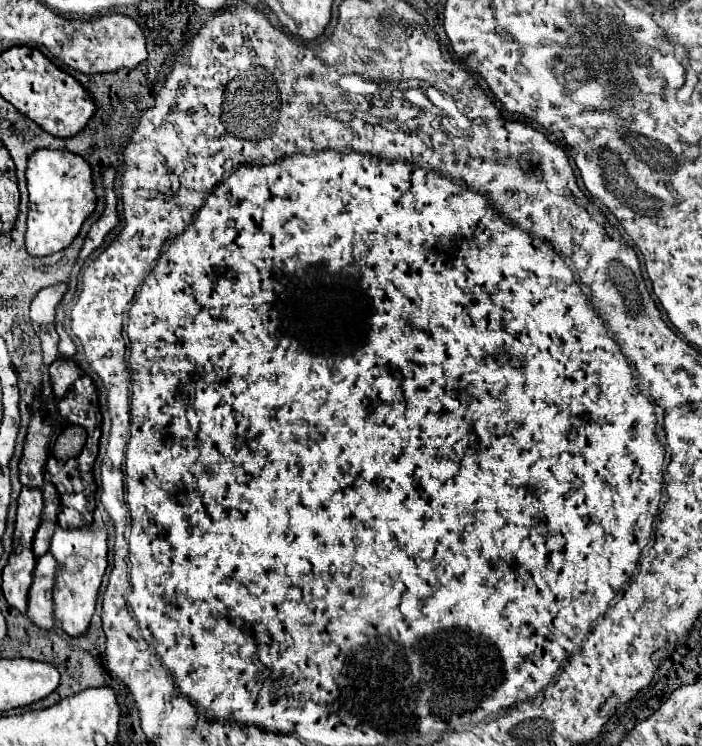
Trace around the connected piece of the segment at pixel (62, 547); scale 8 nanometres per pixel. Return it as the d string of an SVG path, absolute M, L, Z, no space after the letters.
M88 526L88 528L78 528L78 530L64 530L56 528L50 550L48 550L54 560L56 560L56 584L54 584L54 618L60 624L60 628L76 638L82 636L92 620L94 606L96 606L96 596L104 578L104 570L108 566L106 554L108 554L108 544L106 544L106 530Z

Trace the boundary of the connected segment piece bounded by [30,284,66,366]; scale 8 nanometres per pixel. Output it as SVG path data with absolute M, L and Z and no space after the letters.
M54 284L54 286L42 288L30 304L30 320L42 342L42 356L46 366L50 366L56 360L58 334L54 330L54 310L62 300L64 292L66 292L66 284Z

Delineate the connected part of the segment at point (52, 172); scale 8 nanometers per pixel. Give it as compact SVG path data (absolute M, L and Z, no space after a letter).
M42 148L32 152L32 156L28 158L28 168L26 168L26 188L28 188L28 218L26 218L26 236L24 236L24 244L26 244L26 252L30 256L50 256L54 252L64 250L80 232L82 222L94 212L96 208L96 196L92 192L92 170L88 166L88 162L68 150L50 150L50 148Z

